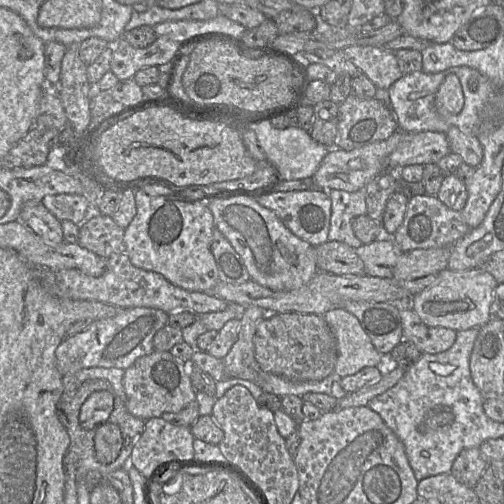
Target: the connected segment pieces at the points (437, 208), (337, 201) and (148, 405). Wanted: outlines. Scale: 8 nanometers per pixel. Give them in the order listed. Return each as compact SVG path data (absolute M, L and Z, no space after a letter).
M415 196L408 200L404 220L392 239L402 253L416 249L449 247L470 231L461 212L449 209L436 196Z
M336 189L323 191L327 191L331 199L328 240L343 242L354 249L361 247L363 244L354 234L352 221L358 216L367 215L364 190L357 192Z
M153 351L138 358L125 370L123 387L128 411L144 421L161 417L164 413L177 413L196 401L196 391L189 377L189 364L184 364L169 351Z

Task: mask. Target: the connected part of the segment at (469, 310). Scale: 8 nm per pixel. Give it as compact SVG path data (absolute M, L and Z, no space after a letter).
M480 268L453 271L444 269L423 291L412 297L412 310L428 327L449 328L456 332L480 328L490 318L490 307L498 283Z

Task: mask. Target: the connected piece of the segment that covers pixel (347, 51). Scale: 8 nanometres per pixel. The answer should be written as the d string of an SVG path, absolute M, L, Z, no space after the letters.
M350 46L343 49L342 54L376 88L388 90L394 82L403 77L394 51L383 47Z

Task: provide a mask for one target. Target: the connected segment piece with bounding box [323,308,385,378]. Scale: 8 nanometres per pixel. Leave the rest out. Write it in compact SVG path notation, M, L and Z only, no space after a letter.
M336 308L323 315L337 343L334 372L340 377L356 374L366 367L378 367L385 357L372 344L359 320L348 310Z

